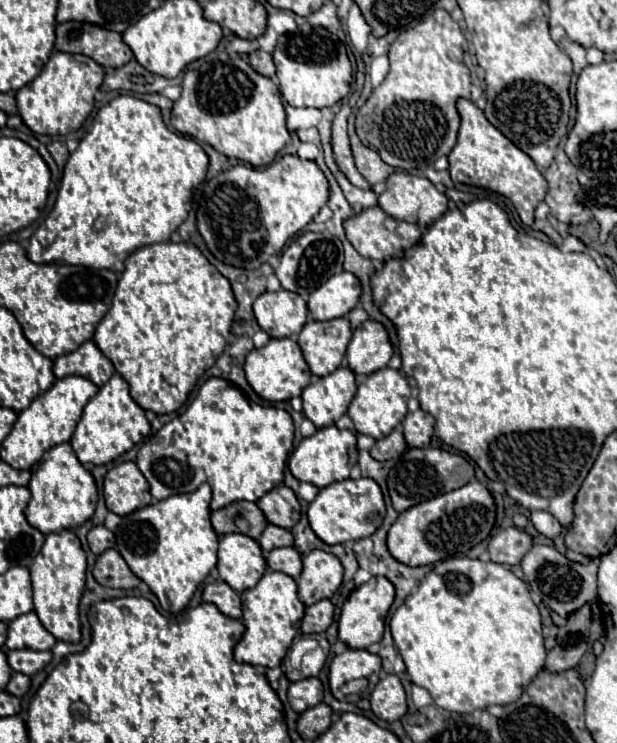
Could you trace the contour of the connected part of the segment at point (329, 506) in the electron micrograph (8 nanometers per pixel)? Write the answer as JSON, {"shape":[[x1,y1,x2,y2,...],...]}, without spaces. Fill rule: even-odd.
{"shape":[[358,478,358,480,342,480,334,482,318,492,318,496,308,506,308,522,314,534,334,546,350,540,360,540,370,536,384,520,386,508,380,486,372,478]]}

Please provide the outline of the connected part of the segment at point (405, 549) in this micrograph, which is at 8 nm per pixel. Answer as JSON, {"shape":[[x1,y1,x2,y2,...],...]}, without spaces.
{"shape":[[472,480,458,490,440,494,432,500,400,512,388,530,388,552,406,566,424,566,444,560,448,556,460,556,484,538,488,538,494,526,494,516,496,508,488,488,478,480]]}

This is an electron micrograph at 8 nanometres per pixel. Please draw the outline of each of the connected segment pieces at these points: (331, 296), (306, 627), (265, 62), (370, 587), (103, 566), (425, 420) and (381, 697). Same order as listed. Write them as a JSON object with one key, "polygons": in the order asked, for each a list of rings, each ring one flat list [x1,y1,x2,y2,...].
{"polygons":[[[340,272,324,282,308,298,308,310,314,320,324,322,346,316,360,298,360,282,350,272]],[[320,600,312,606,306,608,300,630,304,634,322,634,334,618,334,606,330,604,330,600]],[[256,50,250,54,250,66,262,74,262,76,268,76,272,78,274,76,274,62,272,62,272,54,264,52,264,50]],[[374,576,366,584,358,586,342,606,338,620,338,640,354,650,366,650,370,644,380,642,384,634,384,618,388,614,392,600,394,600,394,586,384,576]],[[112,548,98,556,98,560,92,568,92,574,98,584,108,586,108,588,128,590,128,588,136,588,140,584,140,580,132,574,132,570,124,562,124,558]],[[422,410,410,412,402,420,402,432,410,448,426,448,434,432,434,418]],[[388,674,384,680,380,680,374,688,374,692,370,694,370,704,372,704,372,712,380,718,380,720,398,720,406,714,408,706,406,706,406,692,398,680,398,676]]]}

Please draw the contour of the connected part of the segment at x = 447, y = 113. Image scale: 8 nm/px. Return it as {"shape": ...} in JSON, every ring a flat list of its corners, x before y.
{"shape":[[436,8,414,26,401,30,390,46,388,60,388,76,372,90,356,114,356,134,364,146,374,148,380,158,396,170,426,170,456,144,460,126,456,100,468,98,476,102,482,96,476,68,470,62,468,42,450,14]]}

